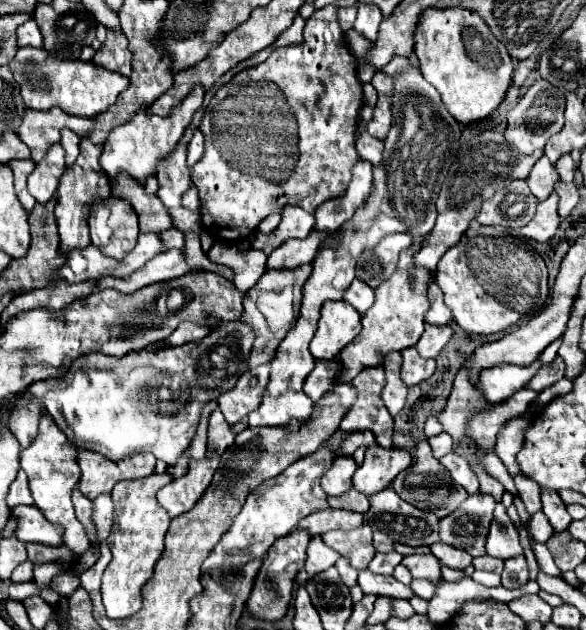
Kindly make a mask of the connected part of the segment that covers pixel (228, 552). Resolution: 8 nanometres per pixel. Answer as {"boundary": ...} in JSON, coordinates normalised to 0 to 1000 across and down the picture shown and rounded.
{"boundary":[[[544,711],[541,717],[500,733],[476,756],[439,771],[418,794],[415,810],[401,819],[391,844],[381,848],[374,863],[363,870],[357,886],[346,892],[346,908],[374,902],[381,908],[404,908],[411,898],[425,895],[435,886],[449,886],[459,867],[490,844],[503,841],[510,825],[527,819],[538,810],[555,810],[558,784],[551,781],[544,762],[548,746],[558,746],[568,733],[568,717],[561,711]]]}

